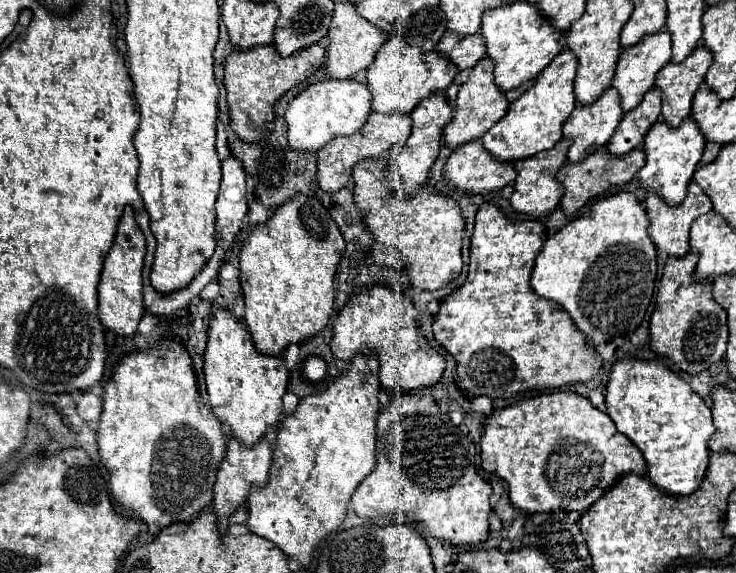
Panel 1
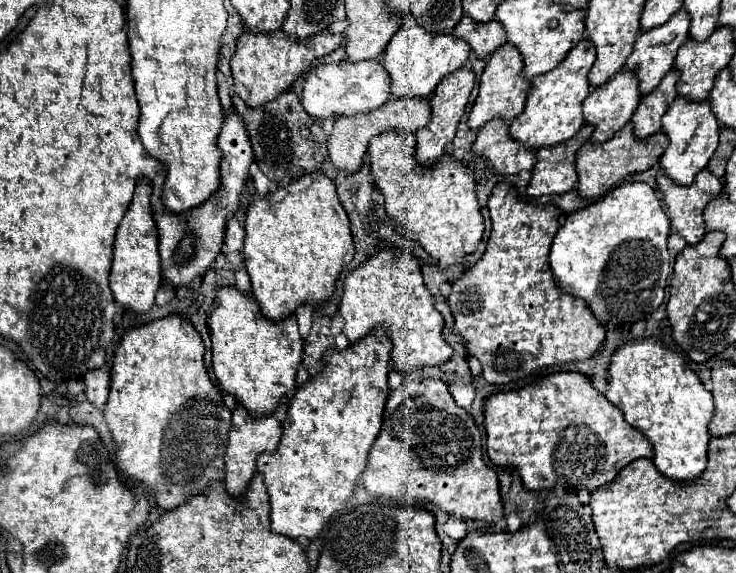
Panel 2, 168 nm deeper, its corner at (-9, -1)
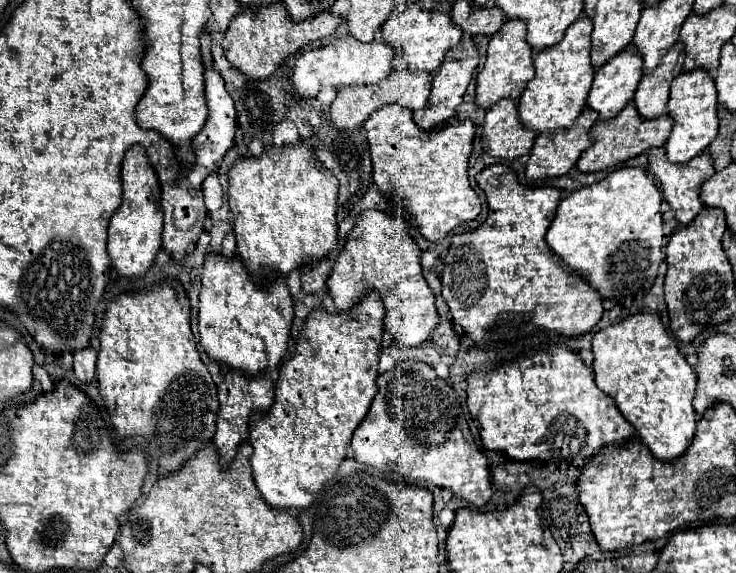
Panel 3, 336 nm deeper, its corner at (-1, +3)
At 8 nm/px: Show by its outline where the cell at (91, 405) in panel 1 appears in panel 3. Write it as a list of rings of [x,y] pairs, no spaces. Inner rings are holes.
[[[93,347],[73,353],[73,371],[75,371],[75,377],[79,379],[79,383],[93,385],[95,367],[97,367],[97,351]]]

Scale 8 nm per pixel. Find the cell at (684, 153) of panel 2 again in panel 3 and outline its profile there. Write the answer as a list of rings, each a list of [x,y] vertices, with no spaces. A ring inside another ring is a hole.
[[[691,71],[691,75],[679,75],[671,83],[671,95],[667,101],[669,117],[673,119],[673,131],[665,143],[665,153],[671,163],[687,163],[707,149],[717,135],[717,91],[713,77],[707,71]]]

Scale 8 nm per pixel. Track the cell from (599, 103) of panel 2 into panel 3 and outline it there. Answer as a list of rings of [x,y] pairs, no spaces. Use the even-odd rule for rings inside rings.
[[[629,47],[597,69],[587,107],[599,113],[599,121],[613,119],[633,99],[643,77],[641,65],[639,53]]]

